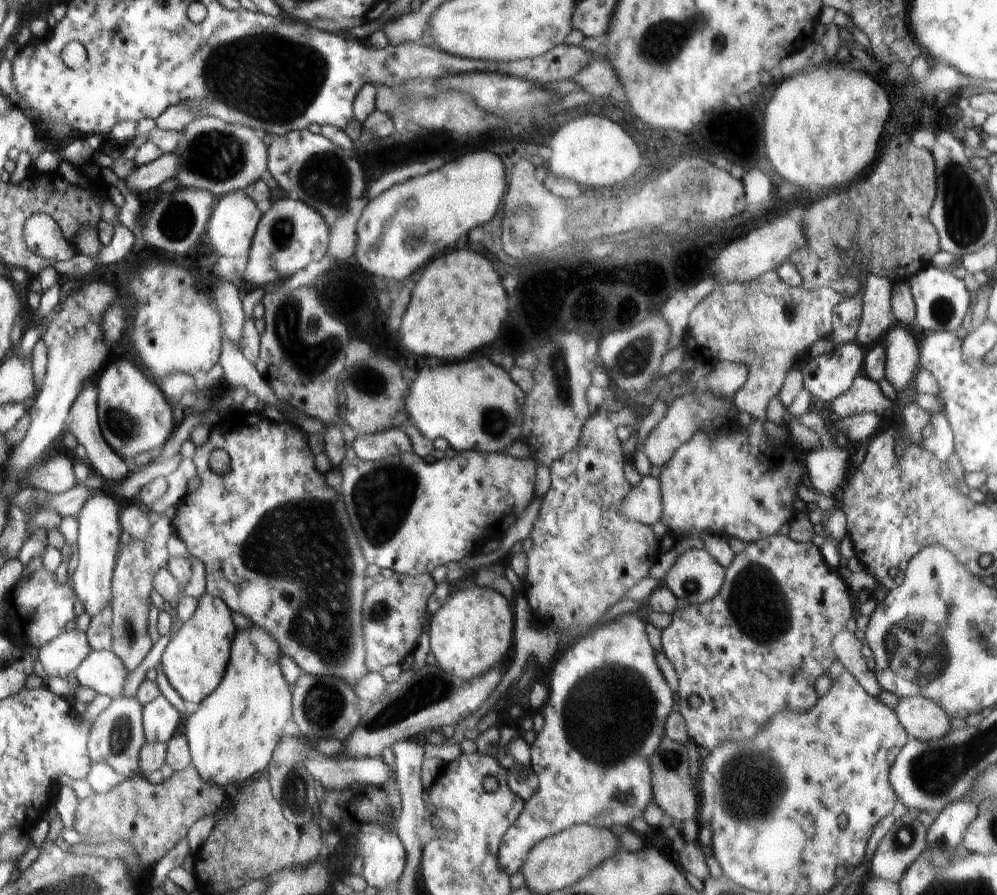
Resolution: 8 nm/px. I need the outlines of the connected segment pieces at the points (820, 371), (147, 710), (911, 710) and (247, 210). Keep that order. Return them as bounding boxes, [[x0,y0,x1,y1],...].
[[802,343,864,402],[143,693,180,742],[894,697,952,740],[207,191,260,258]]

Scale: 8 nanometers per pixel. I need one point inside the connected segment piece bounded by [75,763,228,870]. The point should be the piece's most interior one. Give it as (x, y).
(153, 818)

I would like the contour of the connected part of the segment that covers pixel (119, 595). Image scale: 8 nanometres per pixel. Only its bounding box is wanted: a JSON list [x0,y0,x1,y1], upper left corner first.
[111,514,170,671]

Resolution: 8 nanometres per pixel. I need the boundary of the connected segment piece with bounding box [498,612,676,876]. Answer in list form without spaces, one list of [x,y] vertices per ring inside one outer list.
[[[625,613],[613,619],[607,624],[602,624],[593,628],[590,632],[583,634],[576,641],[565,648],[566,652],[562,658],[554,664],[552,674],[550,674],[550,698],[548,704],[544,706],[544,720],[538,726],[537,738],[534,744],[530,745],[532,770],[536,773],[538,786],[534,794],[524,803],[522,812],[518,820],[506,831],[500,841],[498,853],[499,865],[512,876],[521,870],[522,863],[525,862],[526,855],[530,849],[546,837],[558,834],[576,824],[592,824],[592,826],[612,826],[630,824],[634,818],[641,816],[644,807],[653,800],[651,787],[651,770],[649,758],[657,750],[660,741],[665,737],[665,722],[668,715],[676,709],[676,696],[666,683],[654,656],[654,649],[648,641],[646,634],[646,619],[638,618],[634,613]]]

